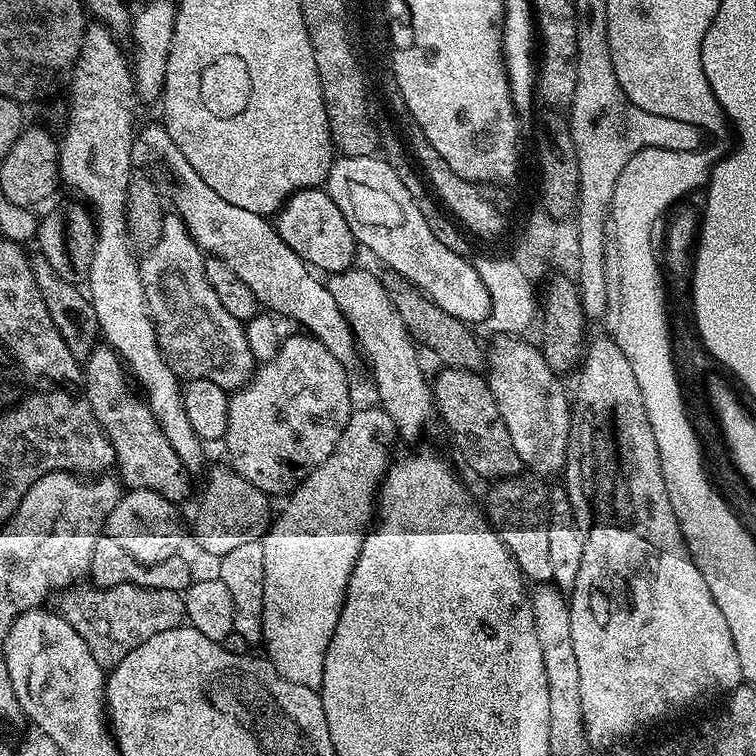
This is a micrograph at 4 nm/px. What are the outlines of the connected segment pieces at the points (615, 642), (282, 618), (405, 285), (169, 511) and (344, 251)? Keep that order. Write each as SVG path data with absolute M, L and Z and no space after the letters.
M611 335L596 336L587 341L584 359L579 365L580 381L574 388L574 399L571 401L572 429L568 439L568 453L562 473L563 487L568 493L574 514L584 516L584 507L592 504L592 521L584 528L584 549L582 550L582 566L578 570L578 578L570 590L570 635L574 642L574 658L578 661L578 694L582 694L582 722L588 735L589 745L593 749L608 748L615 740L628 736L639 730L643 724L652 724L687 704L703 698L707 692L731 693L733 688L742 684L738 650L734 646L734 638L730 634L730 626L718 610L718 602L714 602L714 594L710 594L710 586L706 586L706 578L692 561L688 547L684 541L682 530L678 526L678 518L670 506L670 498L666 494L666 482L660 465L658 442L654 442L654 430L650 426L650 418L646 414L646 406L642 402L642 390L638 390L638 378L634 378L634 366L622 354Z
M357 407L353 411L330 458L318 465L283 501L284 509L281 512L279 509L272 527L260 541L266 565L266 578L262 582L262 648L265 648L263 651L278 674L290 682L298 682L298 686L320 687L326 650L344 609L344 595L348 592L348 583L362 550L366 529L374 520L374 505L378 500L380 484L387 476L393 459L392 443L398 440L396 427L383 407L375 407Z
M385 271L382 276L384 289L390 294L398 314L402 314L402 322L408 327L408 333L412 335L417 345L429 348L444 368L457 368L467 372L480 372L486 364L486 348L476 341L476 336L469 325L451 317L429 300L415 285L401 279L394 272Z
M133 488L125 491L120 497L118 506L110 510L106 525L106 535L114 538L134 558L143 564L157 564L166 558L177 555L184 544L186 528L180 525L181 509L171 504L162 494L154 494L150 490Z
M323 187L303 188L302 191L295 192L276 213L274 227L282 242L286 242L286 246L290 246L290 250L294 250L298 258L321 273L344 272L357 263L358 243L355 236L351 233L345 215L338 210Z

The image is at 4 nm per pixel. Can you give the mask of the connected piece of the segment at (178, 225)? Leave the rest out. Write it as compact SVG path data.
M175 214L165 215L162 222L161 237L155 245L149 247L139 257L140 277L146 294L146 306L150 318L156 327L156 337L160 353L166 358L170 370L179 376L181 381L205 380L214 382L214 386L223 388L231 394L237 388L244 387L252 378L258 367L258 359L254 353L254 345L246 338L245 325L234 314L229 314L226 306L218 302L218 294L206 282L205 253L201 252L194 238L186 230L183 220Z

